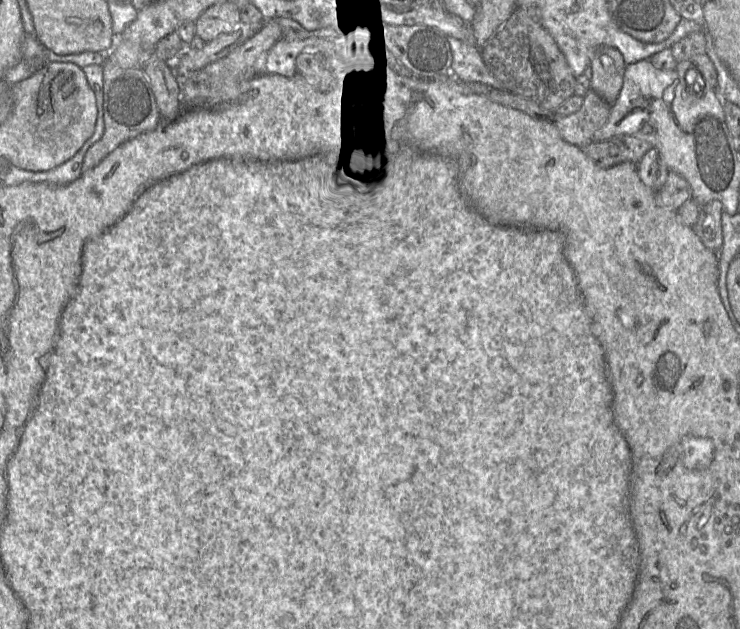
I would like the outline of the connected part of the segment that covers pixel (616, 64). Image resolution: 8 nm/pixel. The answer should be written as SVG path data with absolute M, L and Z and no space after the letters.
M611 46L599 47L591 60L591 90L609 105L613 105L621 91L627 64L622 53Z

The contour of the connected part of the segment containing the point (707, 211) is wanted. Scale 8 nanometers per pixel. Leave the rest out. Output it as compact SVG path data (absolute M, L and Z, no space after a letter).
M713 200L708 202L706 205L700 208L700 214L697 219L697 222L692 226L694 233L698 236L701 242L711 251L717 253L718 261L718 252L721 250L723 245L723 233L722 233L722 204L718 200Z

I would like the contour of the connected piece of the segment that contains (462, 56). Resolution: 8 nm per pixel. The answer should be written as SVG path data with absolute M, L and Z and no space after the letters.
M454 37L447 39L453 55L451 76L463 83L478 82L495 89L504 89L484 63L480 48Z

